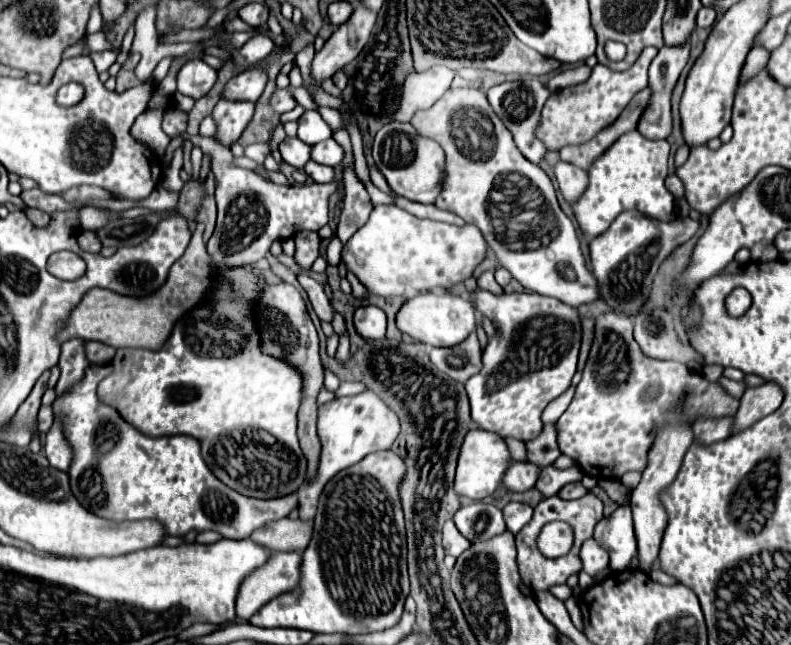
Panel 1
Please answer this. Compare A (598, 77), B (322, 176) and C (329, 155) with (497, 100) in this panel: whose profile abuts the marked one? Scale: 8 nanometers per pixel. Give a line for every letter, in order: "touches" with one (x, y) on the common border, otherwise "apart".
A: touches (539, 122)
B: apart
C: apart

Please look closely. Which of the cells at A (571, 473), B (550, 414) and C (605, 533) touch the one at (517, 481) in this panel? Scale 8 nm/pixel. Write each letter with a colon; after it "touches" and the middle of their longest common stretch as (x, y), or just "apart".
A: touches (537, 476)
B: apart
C: apart

